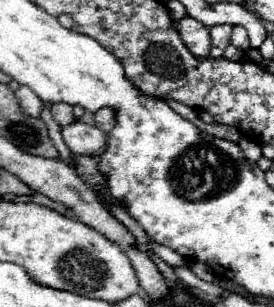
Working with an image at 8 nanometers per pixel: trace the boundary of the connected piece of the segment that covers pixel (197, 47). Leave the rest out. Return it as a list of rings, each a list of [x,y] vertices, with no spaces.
[[[186,16],[184,20],[178,22],[178,32],[180,32],[184,44],[188,46],[188,50],[196,58],[208,58],[212,42],[210,42],[210,32],[204,24],[200,24],[198,20]]]

